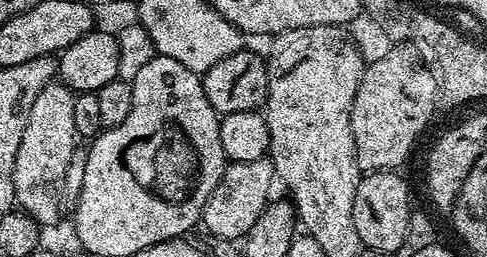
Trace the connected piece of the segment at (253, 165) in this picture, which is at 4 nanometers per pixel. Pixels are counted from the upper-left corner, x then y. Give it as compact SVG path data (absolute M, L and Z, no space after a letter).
M267 156L257 158L257 162L228 163L223 170L221 191L216 190L209 202L203 207L202 227L207 227L207 232L219 239L242 241L253 230L253 222L261 218L272 199L271 187L277 184L275 167Z

